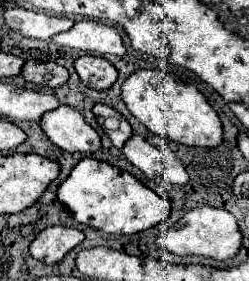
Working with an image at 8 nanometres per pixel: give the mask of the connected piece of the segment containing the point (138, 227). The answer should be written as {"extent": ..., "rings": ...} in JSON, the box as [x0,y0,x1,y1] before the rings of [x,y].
{"extent":[57,158,171,234],"rings":[[[83,158],[71,170],[67,180],[61,182],[57,198],[77,222],[107,234],[135,234],[147,230],[161,222],[171,208],[167,200],[143,186],[133,174],[111,164],[101,164],[95,158]]]}

